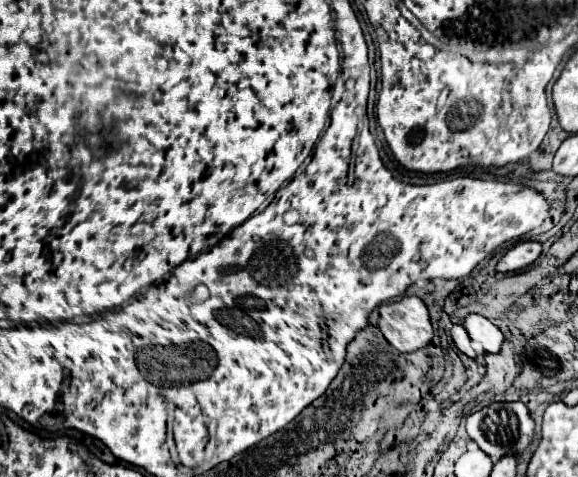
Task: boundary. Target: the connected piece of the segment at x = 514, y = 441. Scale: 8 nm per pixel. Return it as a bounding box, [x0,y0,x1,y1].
[466,403,534,461]

